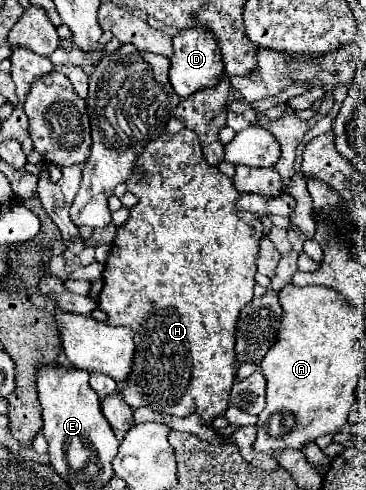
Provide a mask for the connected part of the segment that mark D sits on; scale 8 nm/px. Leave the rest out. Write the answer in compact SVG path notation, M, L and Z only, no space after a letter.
M186 28L180 30L174 38L174 56L170 64L170 84L180 98L188 98L192 92L200 88L210 88L218 84L218 76L222 74L222 54L218 48L216 36L208 28Z

